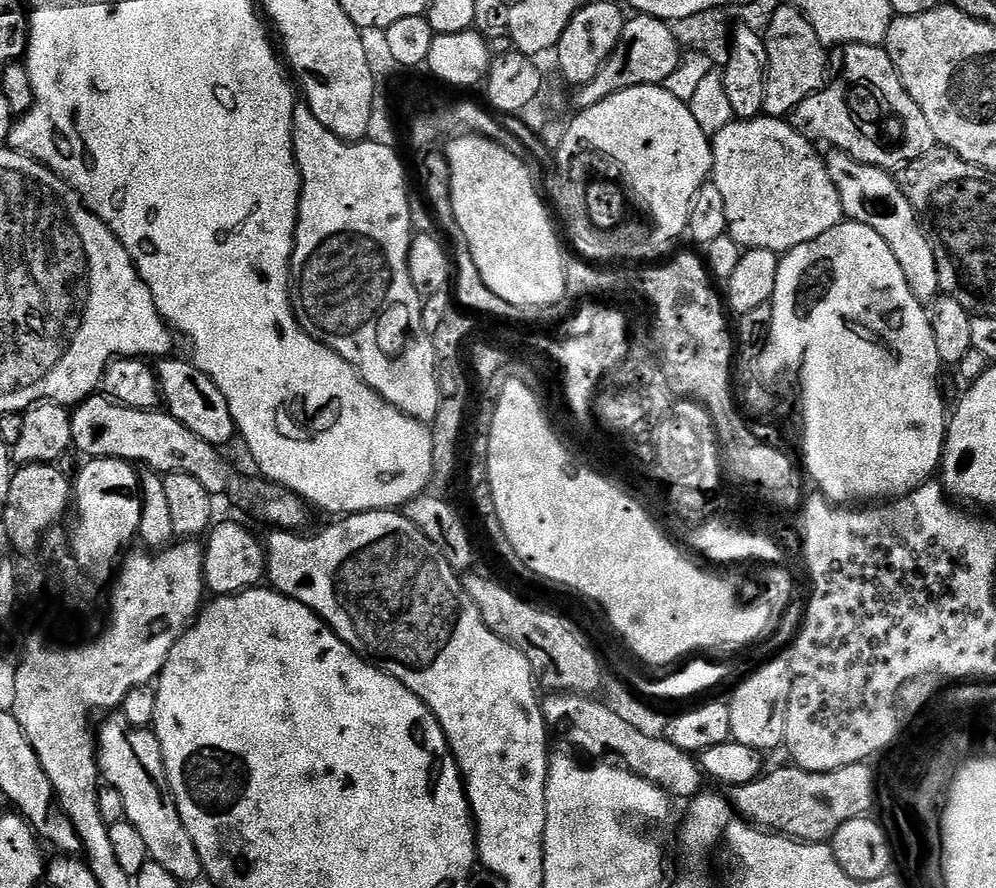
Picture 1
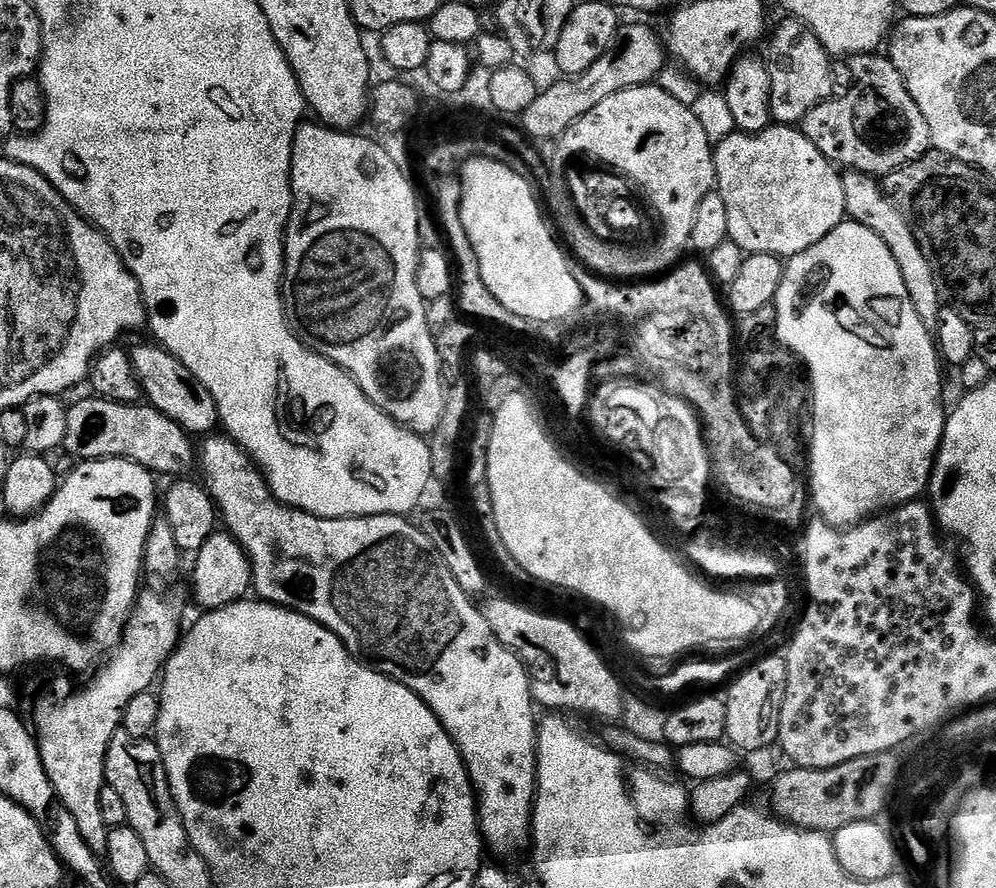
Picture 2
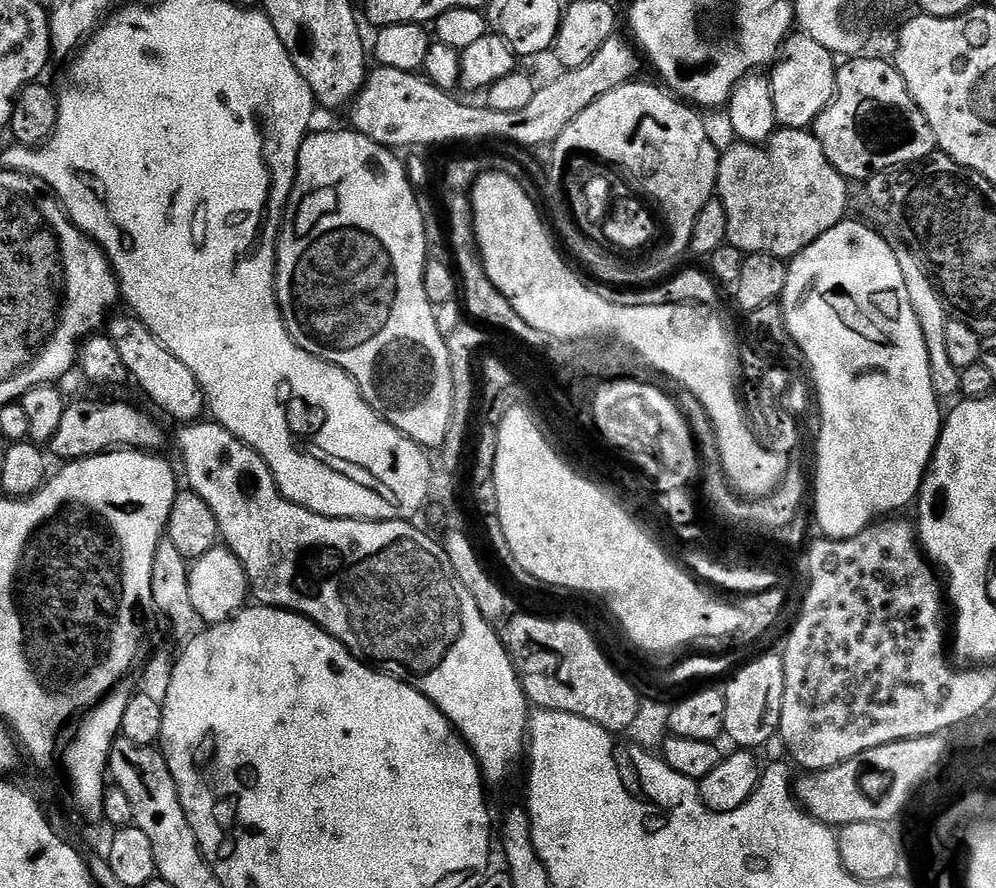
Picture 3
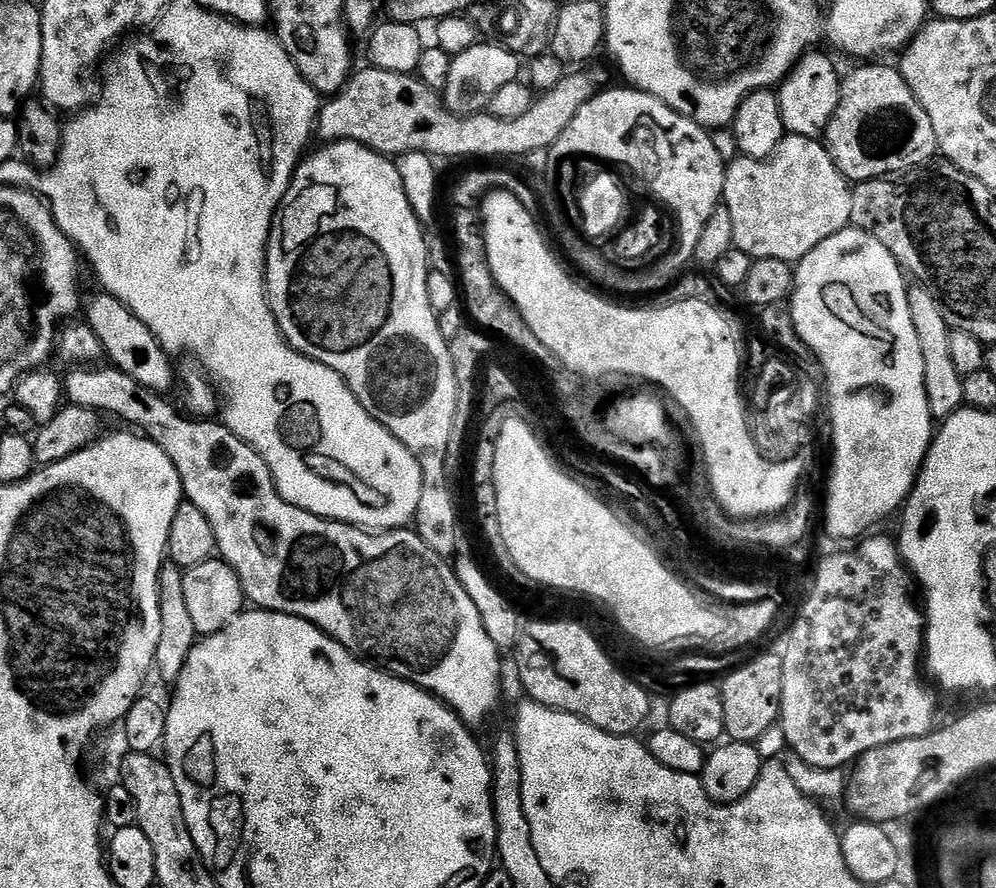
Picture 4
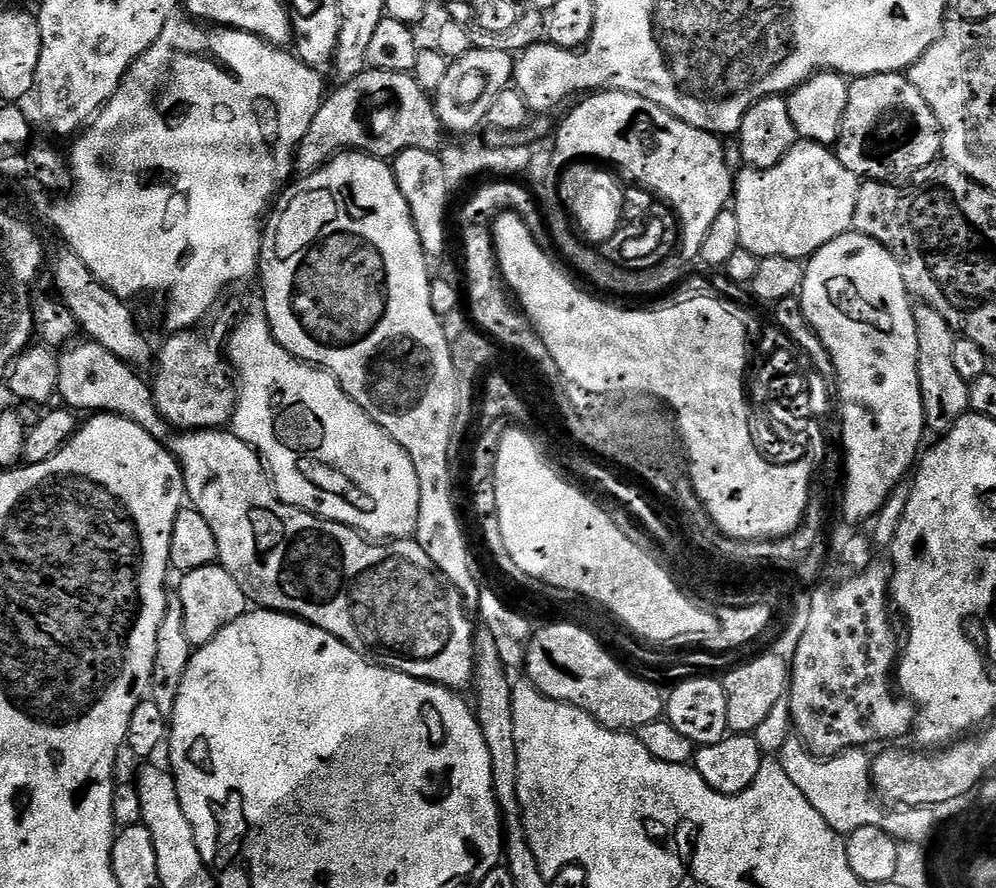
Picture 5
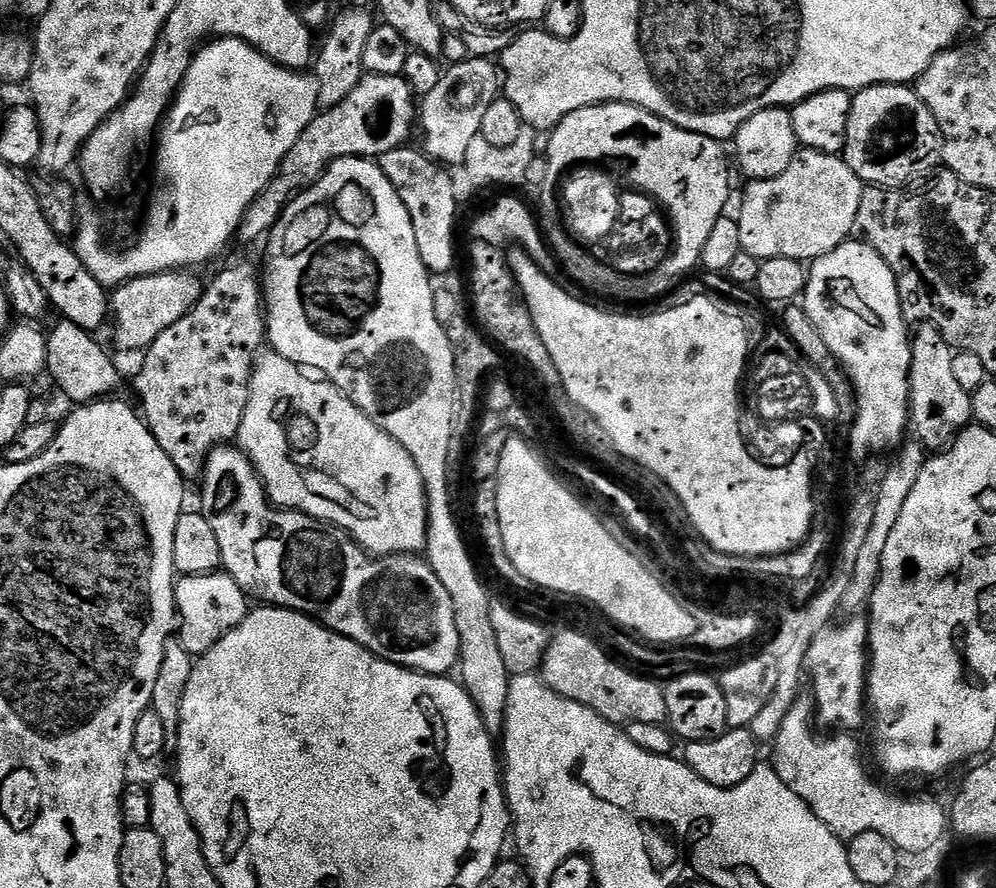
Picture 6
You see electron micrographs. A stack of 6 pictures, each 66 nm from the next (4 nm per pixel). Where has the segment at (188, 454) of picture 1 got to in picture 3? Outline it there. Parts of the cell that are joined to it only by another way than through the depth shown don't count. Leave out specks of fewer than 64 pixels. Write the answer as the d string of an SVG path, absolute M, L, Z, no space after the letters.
M80 400L65 407L62 423L50 441L50 449L60 462L71 462L117 450L156 454L163 444L164 428L150 413L132 404L115 404L112 400Z

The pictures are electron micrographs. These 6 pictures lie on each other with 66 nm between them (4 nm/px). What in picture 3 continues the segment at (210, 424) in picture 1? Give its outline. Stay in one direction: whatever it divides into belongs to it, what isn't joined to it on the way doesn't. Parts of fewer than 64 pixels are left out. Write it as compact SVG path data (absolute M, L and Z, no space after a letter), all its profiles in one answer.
M131 314L115 316L107 321L106 336L118 348L118 355L126 366L131 383L136 383L170 419L180 420L176 422L181 425L199 421L203 417L200 415L205 415L206 401L194 374L190 374L188 367L178 362L178 358L174 358L174 354L170 354L170 350L166 350L162 342L146 330L142 321Z

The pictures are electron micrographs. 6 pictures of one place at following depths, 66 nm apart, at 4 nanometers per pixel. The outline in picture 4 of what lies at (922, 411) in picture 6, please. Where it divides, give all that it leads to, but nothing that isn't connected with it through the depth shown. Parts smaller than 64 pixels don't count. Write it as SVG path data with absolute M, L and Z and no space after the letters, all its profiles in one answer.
M923 286L909 287L908 301L910 322L914 322L914 331L918 334L918 346L922 346L922 366L926 366L926 398L930 402L930 414L933 421L943 422L950 414L965 407L962 398L964 377L958 374L958 370L954 367L954 358L950 354L950 334L953 329L948 323L941 301L929 289Z

